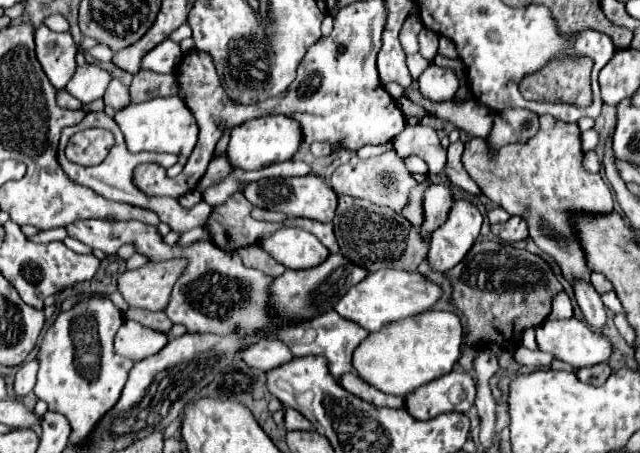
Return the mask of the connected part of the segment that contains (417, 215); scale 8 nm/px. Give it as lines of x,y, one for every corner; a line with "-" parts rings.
427,176
427,180
425,182
421,182
421,184
417,184
413,190
411,190
411,194
409,194
409,202
407,202
407,206
401,210
401,214
413,224
413,226
421,226
423,224
423,220
425,220
425,214
423,214
423,194
425,194
425,190
431,186
431,180
429,180
429,176

